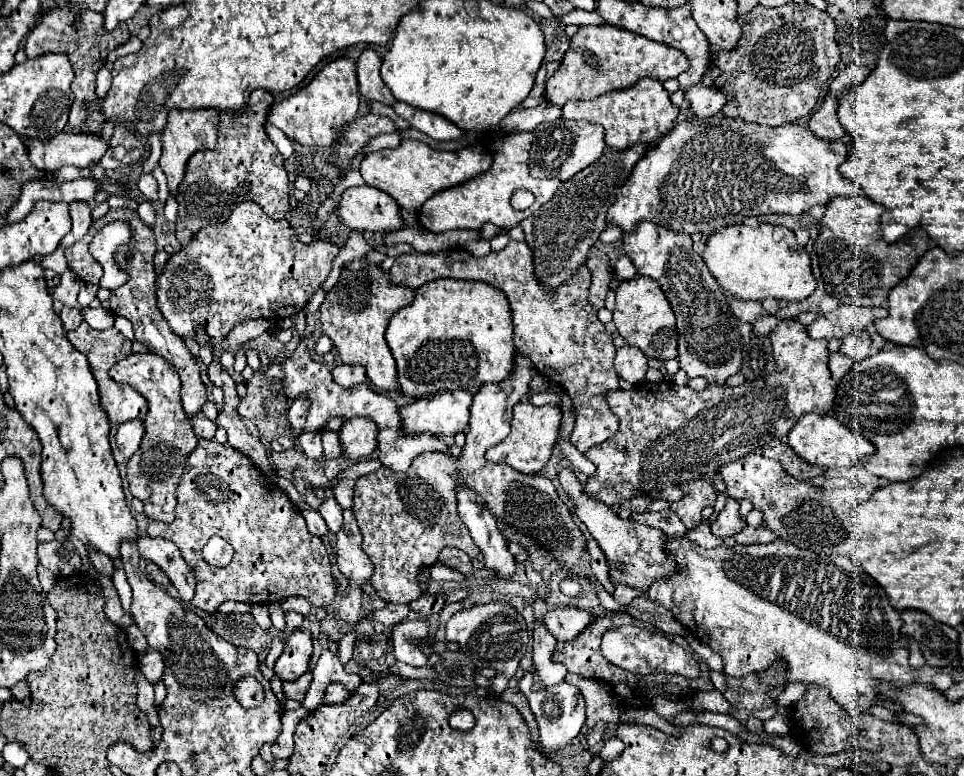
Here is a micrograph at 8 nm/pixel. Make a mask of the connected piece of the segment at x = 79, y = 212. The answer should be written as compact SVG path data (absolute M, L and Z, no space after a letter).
M85 202L69 204L69 208L71 208L73 228L71 228L71 232L61 240L61 246L63 246L63 248L69 248L69 246L73 246L77 240L81 240L81 238L87 234L89 226L91 226L91 210L89 210L89 206L87 206Z

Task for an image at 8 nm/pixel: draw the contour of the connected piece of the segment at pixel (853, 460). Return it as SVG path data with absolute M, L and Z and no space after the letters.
M803 414L801 420L791 428L787 436L787 444L809 464L821 466L821 468L841 468L841 466L853 466L859 464L859 460L875 450L875 446L861 436L855 436L855 432L847 430L837 418L829 414Z

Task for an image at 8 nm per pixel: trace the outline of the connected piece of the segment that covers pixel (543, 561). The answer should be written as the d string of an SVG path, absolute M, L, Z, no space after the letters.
M517 352L511 380L507 380L507 384L485 384L473 396L469 432L461 456L453 458L439 452L427 452L419 454L405 472L393 472L381 466L355 482L353 512L363 534L361 548L375 566L371 584L387 602L403 604L415 600L419 570L435 564L443 548L461 548L467 556L477 556L479 548L475 548L475 542L457 512L457 486L469 486L485 498L487 508L499 522L501 534L525 550L527 562L531 562L537 572L559 572L563 568L563 572L575 570L575 574L591 572L587 538L557 494L553 482L543 474L521 474L511 466L487 462L483 456L487 446L501 442L509 434L511 410L525 398L533 374L531 362Z

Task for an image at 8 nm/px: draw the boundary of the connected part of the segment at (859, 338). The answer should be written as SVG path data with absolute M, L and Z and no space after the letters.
M861 330L861 332L849 334L847 338L843 338L841 352L847 354L847 356L851 358L851 362L861 362L861 360L865 360L867 356L871 356L871 352L873 352L873 342L871 342L869 332L867 332L867 330Z

